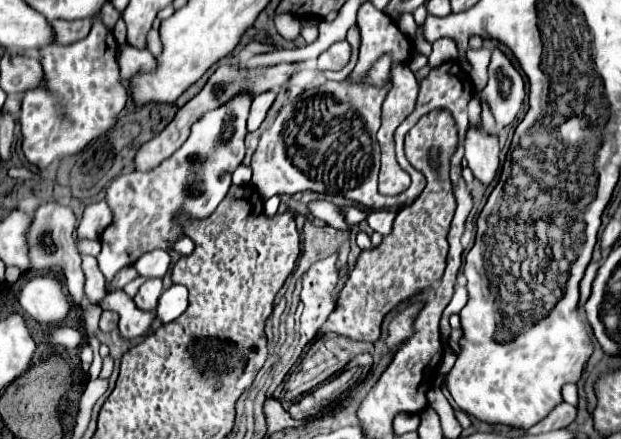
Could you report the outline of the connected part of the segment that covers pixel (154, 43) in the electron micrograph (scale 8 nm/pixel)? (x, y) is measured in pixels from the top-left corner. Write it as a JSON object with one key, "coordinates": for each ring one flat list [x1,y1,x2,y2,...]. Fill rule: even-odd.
{"coordinates":[[152,29,148,33,148,51,156,57,162,53,162,41,160,41,160,31,158,29]]}

